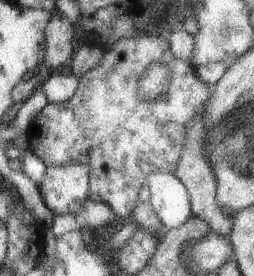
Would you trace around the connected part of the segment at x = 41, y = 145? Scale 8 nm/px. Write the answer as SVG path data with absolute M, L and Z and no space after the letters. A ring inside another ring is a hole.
M141 34L130 38L119 38L114 46L102 55L101 61L93 69L86 71L71 94L63 103L47 102L28 125L26 132L27 149L40 159L46 167L71 162L87 168L88 192L90 200L104 203L117 217L127 217L137 199L141 184L150 173L175 171L181 154L186 125L204 107L210 95L206 86L194 74L193 65L187 60L175 57L169 49L167 40L159 34ZM151 61L167 65L171 70L169 89L161 100L143 103L137 98L136 83L139 74Z

